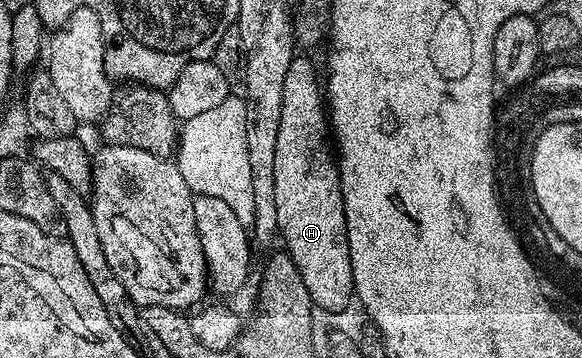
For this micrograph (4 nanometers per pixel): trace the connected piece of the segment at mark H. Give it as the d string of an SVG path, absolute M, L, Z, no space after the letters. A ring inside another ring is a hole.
M295 57L290 61L290 69L286 72L286 81L283 82L282 117L279 122L278 137L275 142L274 156L274 202L277 210L277 229L279 238L284 238L283 250L287 251L291 263L298 265L298 273L302 273L302 282L306 284L306 290L310 292L313 308L324 311L344 311L351 303L354 303L356 290L354 289L354 273L350 269L350 249L348 248L348 230L346 229L346 213L342 201L342 185L340 184L340 168L334 147L328 144L330 139L330 115L326 110L326 95L322 90L322 79L316 76L316 67L308 59Z

